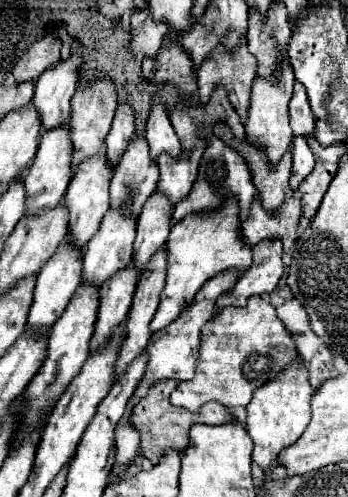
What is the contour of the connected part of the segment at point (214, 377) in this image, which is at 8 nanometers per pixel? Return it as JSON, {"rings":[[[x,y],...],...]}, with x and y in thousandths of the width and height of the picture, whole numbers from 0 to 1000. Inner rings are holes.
{"rings":[[[750,596],[710,604],[710,616],[652,616],[635,624],[629,640],[601,644],[578,664],[578,700],[572,728],[560,740],[560,761],[520,769],[497,793],[491,813],[526,817],[549,829],[566,829],[589,809],[618,805],[652,821],[710,817],[727,801],[727,789],[773,769],[802,744],[859,716],[848,684],[819,652],[796,640],[790,616],[756,608]],[[733,716],[767,716],[779,732],[750,753],[727,748]]]}

